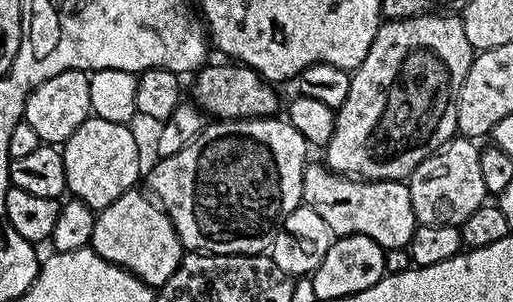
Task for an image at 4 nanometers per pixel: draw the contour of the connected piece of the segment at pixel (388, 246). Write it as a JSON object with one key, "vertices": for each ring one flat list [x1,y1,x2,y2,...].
{"vertices":[[308,161,303,173,303,202,325,220,332,235,364,234,383,247,384,251,410,247,417,225,413,216,413,200,409,200,406,181,369,182,336,174,322,161]]}

